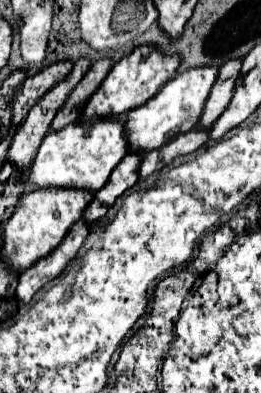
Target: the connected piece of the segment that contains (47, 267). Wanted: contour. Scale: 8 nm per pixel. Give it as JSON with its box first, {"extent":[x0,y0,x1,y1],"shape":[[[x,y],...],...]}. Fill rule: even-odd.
{"extent":[16,218,90,302],"shape":[[[80,218],[64,236],[64,240],[56,246],[56,250],[52,250],[46,258],[40,258],[38,262],[34,262],[28,270],[24,270],[20,274],[18,280],[18,288],[16,288],[16,296],[22,302],[30,302],[32,296],[50,280],[54,280],[56,276],[60,276],[60,272],[66,268],[66,264],[76,256],[76,252],[80,250],[80,246],[84,244],[86,236],[90,232],[90,226],[84,218]]]}

